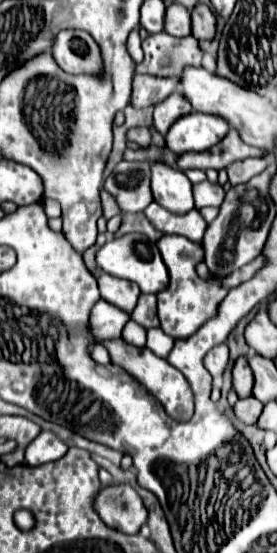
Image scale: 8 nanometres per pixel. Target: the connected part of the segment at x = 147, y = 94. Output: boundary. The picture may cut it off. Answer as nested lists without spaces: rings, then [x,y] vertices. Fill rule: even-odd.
[[[135,76],[133,78],[133,94],[131,106],[133,108],[147,108],[165,100],[171,92],[179,88],[179,78],[155,78],[155,76]]]

